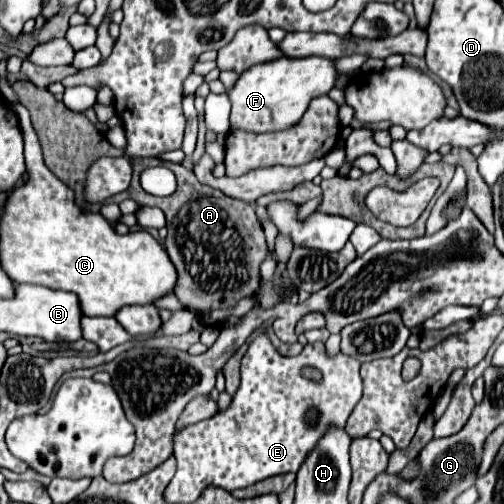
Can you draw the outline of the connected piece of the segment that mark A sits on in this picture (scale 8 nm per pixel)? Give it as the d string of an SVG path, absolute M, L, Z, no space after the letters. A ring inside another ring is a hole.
M157 157L133 159L131 185L111 201L121 201L127 197L141 207L159 207L165 213L169 229L165 249L179 277L179 285L175 285L173 293L187 309L201 313L205 309L231 307L241 297L247 297L259 289L259 265L267 257L267 241L263 227L249 203L227 197L225 193L219 193L219 189L199 183L193 171L185 169L183 165L165 163ZM157 165L169 167L177 177L177 191L169 197L147 195L139 185L141 171Z

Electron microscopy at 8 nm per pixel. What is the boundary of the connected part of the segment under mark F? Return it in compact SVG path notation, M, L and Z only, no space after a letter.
M279 57L269 63L259 63L247 69L235 87L229 91L231 99L231 129L245 129L253 133L267 133L267 131L281 131L295 125L309 101L321 95L327 95L341 71L335 69L335 59L331 57L301 57L301 59L287 59Z

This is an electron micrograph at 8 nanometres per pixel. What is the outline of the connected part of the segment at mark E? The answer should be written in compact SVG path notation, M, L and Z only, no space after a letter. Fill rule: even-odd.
M261 331L249 343L249 349L241 361L241 383L231 399L231 405L227 409L217 411L207 421L187 425L181 431L177 431L175 435L177 473L165 489L165 499L169 503L193 503L207 487L219 487L231 493L235 489L245 489L273 475L289 471L297 473L307 453L323 437L329 423L337 423L343 427L349 413L361 399L359 367L361 367L359 361L355 361L353 357L345 357L343 353L337 353L333 357L327 355L323 343L307 343L297 357L285 357L271 345L269 335ZM305 367L315 367L317 371L321 371L321 381L311 381L303 377L301 371ZM309 409L315 409L319 413L313 423L309 423L305 417Z

